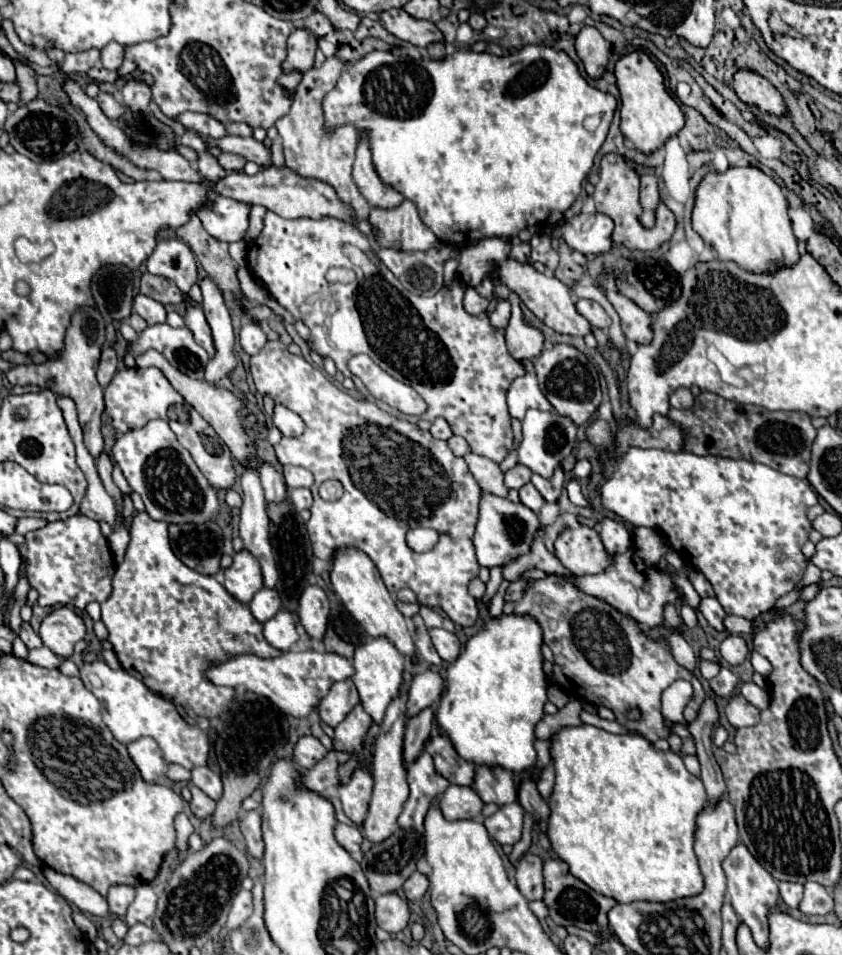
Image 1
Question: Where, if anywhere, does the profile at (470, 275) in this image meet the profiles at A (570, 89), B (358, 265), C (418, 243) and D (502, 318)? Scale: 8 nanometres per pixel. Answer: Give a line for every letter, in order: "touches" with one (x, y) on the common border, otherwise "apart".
A: touches (486, 237)
B: touches (462, 280)
C: apart
D: apart

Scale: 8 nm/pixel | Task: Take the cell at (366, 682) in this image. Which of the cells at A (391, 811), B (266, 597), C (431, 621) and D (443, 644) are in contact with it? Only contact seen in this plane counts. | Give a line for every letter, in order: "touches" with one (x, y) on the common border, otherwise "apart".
A: touches (396, 695)
B: apart
C: apart
D: apart

